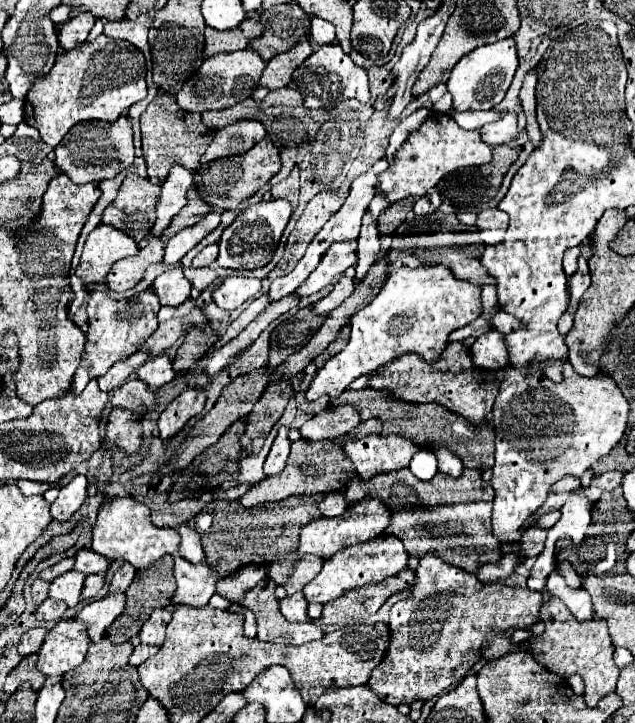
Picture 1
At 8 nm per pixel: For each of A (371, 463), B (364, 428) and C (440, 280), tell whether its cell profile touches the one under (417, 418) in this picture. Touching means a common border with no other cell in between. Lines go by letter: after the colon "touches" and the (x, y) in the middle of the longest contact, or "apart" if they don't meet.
A: touches (403, 437)
B: touches (376, 418)
C: touches (340, 394)

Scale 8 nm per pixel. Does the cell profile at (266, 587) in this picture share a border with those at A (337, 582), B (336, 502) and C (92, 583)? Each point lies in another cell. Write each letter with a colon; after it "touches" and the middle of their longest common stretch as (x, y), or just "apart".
A: apart
B: apart
C: apart

